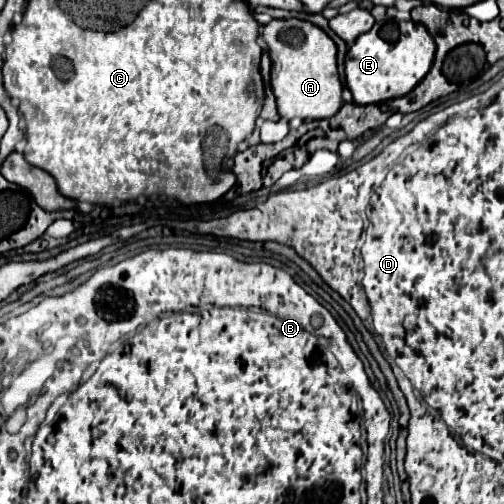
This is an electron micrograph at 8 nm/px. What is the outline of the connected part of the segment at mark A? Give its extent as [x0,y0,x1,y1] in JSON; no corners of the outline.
[262,18,342,120]

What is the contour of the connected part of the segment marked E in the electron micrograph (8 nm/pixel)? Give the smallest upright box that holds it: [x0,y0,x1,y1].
[346,18,436,104]

